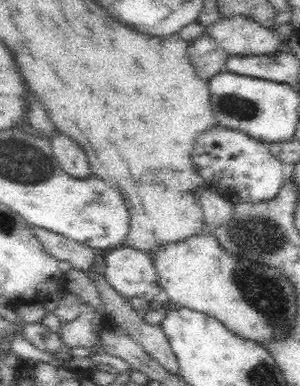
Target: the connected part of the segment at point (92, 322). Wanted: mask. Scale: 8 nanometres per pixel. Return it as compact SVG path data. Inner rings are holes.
M86 303L82 304L82 311L72 322L61 324L61 340L64 344L72 348L86 348L102 351L100 341L98 341L98 330L100 315Z

